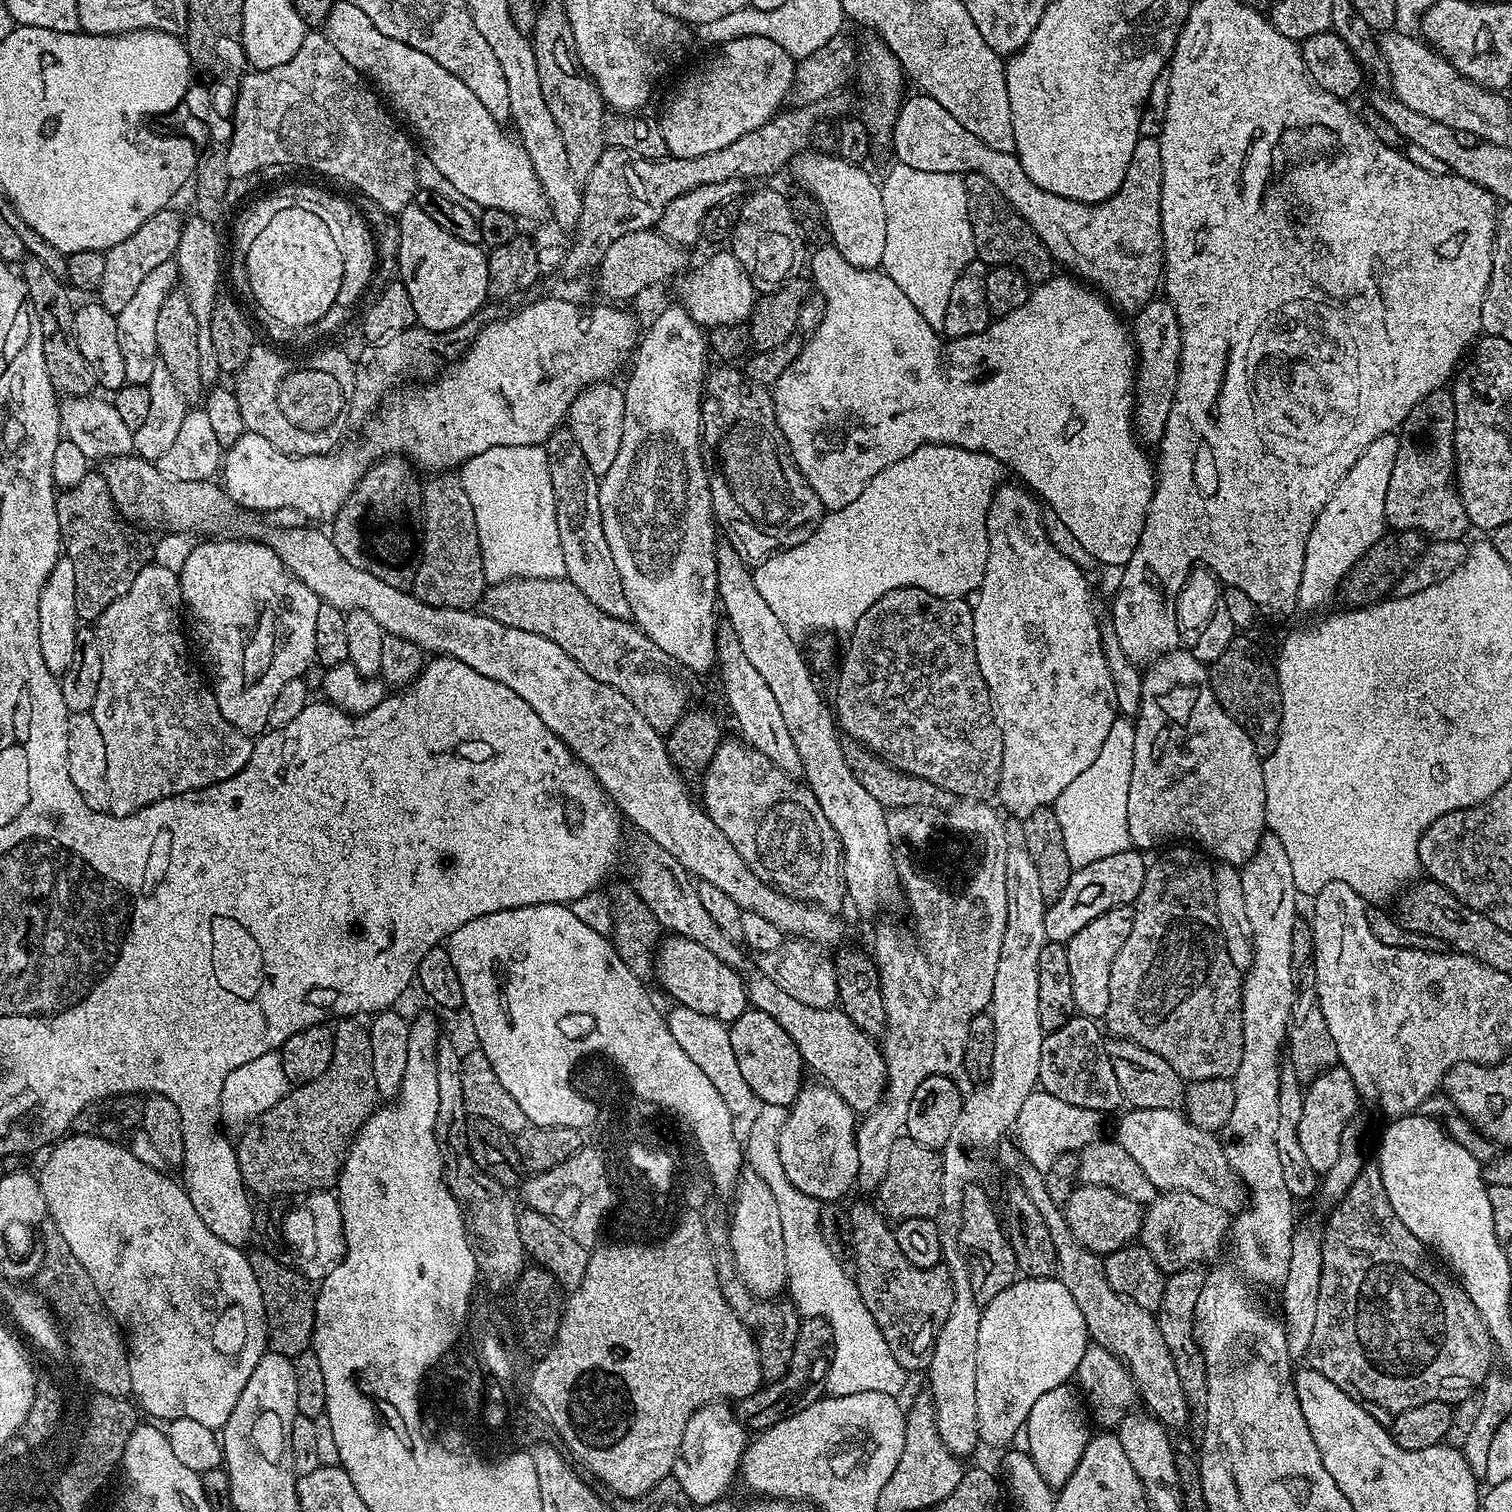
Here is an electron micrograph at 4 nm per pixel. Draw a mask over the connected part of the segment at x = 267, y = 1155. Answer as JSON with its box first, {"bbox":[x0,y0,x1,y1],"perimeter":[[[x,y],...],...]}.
{"bbox":[235,1018,382,1198],"perimeter":[[[356,1018],[341,1019],[334,1028],[334,1058],[326,1074],[293,1087],[284,1099],[264,1112],[258,1126],[247,1129],[248,1136],[242,1137],[240,1144],[238,1140],[235,1150],[240,1173],[244,1187],[253,1197],[267,1194],[278,1198],[276,1196],[292,1196],[295,1192],[311,1194],[337,1187],[352,1141],[360,1127],[377,1112],[382,1100],[374,1082],[368,1028],[360,1022]]]}

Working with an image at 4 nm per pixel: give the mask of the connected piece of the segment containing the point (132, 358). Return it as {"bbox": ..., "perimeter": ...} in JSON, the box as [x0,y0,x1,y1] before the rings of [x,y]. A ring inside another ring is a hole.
{"bbox":[115,259,181,384],"perimeter":[[[175,259],[162,262],[155,270],[146,274],[142,286],[130,297],[130,303],[121,312],[115,313],[118,326],[118,342],[122,342],[122,358],[125,359],[126,378],[129,384],[148,384],[150,374],[154,374],[154,366],[158,363],[158,314],[162,304],[177,287],[181,279],[180,270]],[[177,282],[177,284],[176,284]]]}

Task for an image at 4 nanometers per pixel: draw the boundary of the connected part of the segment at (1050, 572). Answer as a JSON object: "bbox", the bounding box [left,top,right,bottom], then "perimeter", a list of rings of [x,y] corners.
{"bbox":[972,487,1118,818],"perimeter":[[[1004,487],[996,490],[992,508],[988,512],[988,561],[986,574],[982,578],[978,595],[974,600],[972,617],[978,670],[982,670],[982,678],[986,678],[986,686],[992,695],[992,706],[996,713],[996,720],[1000,723],[1004,747],[998,800],[1004,803],[1005,813],[1013,812],[1014,815],[1020,816],[1019,818],[1026,818],[1039,808],[1052,808],[1058,794],[1062,794],[1062,790],[1066,790],[1066,786],[1070,786],[1070,782],[1074,782],[1074,778],[1078,778],[1078,774],[1082,774],[1082,770],[1087,770],[1090,762],[1098,758],[1098,750],[1102,750],[1102,744],[1110,734],[1110,726],[1114,726],[1118,718],[1118,709],[1114,678],[1110,674],[1110,666],[1106,662],[1106,654],[1100,641],[1102,627],[1100,628],[1099,622],[1096,621],[1096,612],[1092,609],[1092,592],[1088,589],[1088,580],[1084,577],[1083,570],[1075,564],[1077,561],[1073,557],[1062,554],[1062,550],[1058,550],[1052,544],[1051,538],[1048,537],[1048,529],[1042,523],[1042,508],[1037,499],[1027,491],[1024,493],[1018,488]]]}

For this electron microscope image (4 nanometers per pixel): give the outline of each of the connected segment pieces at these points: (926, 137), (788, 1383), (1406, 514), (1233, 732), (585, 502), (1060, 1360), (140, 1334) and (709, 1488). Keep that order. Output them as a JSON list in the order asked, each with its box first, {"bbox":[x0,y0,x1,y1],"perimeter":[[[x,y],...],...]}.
[{"bbox":[891,94,1164,314],"perimeter":[[[923,94],[909,95],[900,106],[900,113],[892,131],[891,151],[896,151],[896,160],[910,166],[914,170],[926,170],[946,174],[954,172],[967,174],[977,172],[986,174],[994,186],[1008,199],[1016,212],[1038,234],[1038,238],[1048,247],[1052,256],[1061,269],[1067,270],[1073,277],[1098,286],[1105,300],[1121,313],[1135,314],[1145,308],[1157,295],[1164,275],[1164,239],[1162,238],[1162,218],[1160,203],[1162,202],[1162,150],[1160,142],[1154,136],[1141,136],[1134,146],[1134,158],[1130,158],[1130,166],[1126,170],[1126,178],[1122,186],[1109,200],[1100,204],[1083,204],[1070,198],[1062,198],[1058,194],[1050,194],[1030,180],[1024,172],[1024,167],[1011,152],[994,150],[994,146],[986,146],[978,134],[970,134],[946,106],[938,103],[934,97]]]},{"bbox":[743,1318,832,1434],"perimeter":[[[819,1318],[801,1319],[798,1338],[794,1342],[794,1350],[784,1377],[771,1381],[743,1401],[743,1415],[746,1417],[747,1427],[753,1433],[759,1434],[765,1428],[789,1420],[794,1414],[806,1410],[806,1406],[814,1406],[814,1402],[818,1402],[825,1395],[831,1355],[832,1331],[828,1323]]]},{"bbox":[1384,390,1470,541],"perimeter":[[[1448,390],[1426,394],[1400,425],[1398,458],[1394,458],[1394,470],[1390,473],[1384,499],[1384,518],[1389,529],[1397,528],[1400,534],[1425,532],[1432,536],[1428,538],[1459,541],[1470,532],[1468,515],[1454,483],[1455,429],[1454,398]]]},{"bbox":[1128,650,1266,866],"perimeter":[[[1173,650],[1165,652],[1155,662],[1147,665],[1146,671],[1141,675],[1142,702],[1140,714],[1135,719],[1136,733],[1134,734],[1134,770],[1130,782],[1128,795],[1128,838],[1137,849],[1152,848],[1163,840],[1172,840],[1175,836],[1185,836],[1188,840],[1197,840],[1199,847],[1212,848],[1213,852],[1223,863],[1243,866],[1256,852],[1260,844],[1260,837],[1266,832],[1266,782],[1264,781],[1264,765],[1261,753],[1256,751],[1254,742],[1246,734],[1246,730],[1234,718],[1226,714],[1226,710],[1218,702],[1212,689],[1212,677],[1207,663],[1187,650]]]},{"bbox":[543,426,632,620],"perimeter":[[[561,426],[543,445],[543,455],[548,458],[550,483],[554,485],[558,542],[562,542],[562,558],[566,562],[564,575],[602,614],[618,620],[632,620],[630,602],[626,590],[622,590],[622,578],[618,566],[614,566],[614,554],[610,554],[610,542],[606,542],[606,530],[602,526],[600,505],[600,481],[586,466],[586,457],[574,438],[572,429]]]},{"bbox":[976,1278,1090,1448],"perimeter":[[[1017,1278],[1010,1286],[1006,1286],[1002,1290],[1002,1294],[998,1294],[988,1304],[983,1305],[980,1313],[980,1325],[978,1326],[978,1386],[976,1387],[976,1397],[978,1398],[978,1430],[976,1435],[981,1445],[989,1444],[990,1447],[996,1448],[999,1444],[1008,1444],[1016,1435],[1021,1435],[1022,1429],[1028,1423],[1028,1415],[1034,1406],[1034,1402],[1038,1402],[1038,1398],[1042,1398],[1042,1394],[1046,1394],[1046,1390],[1054,1390],[1054,1386],[1062,1386],[1069,1383],[1075,1377],[1078,1366],[1082,1362],[1082,1354],[1086,1354],[1086,1350],[1090,1347],[1090,1333],[1088,1331],[1088,1323],[1084,1320],[1082,1310],[1078,1310],[1078,1302],[1074,1302],[1074,1294],[1070,1294],[1070,1290],[1066,1290],[1066,1286],[1059,1278]]]},{"bbox":[37,1133,268,1430],"perimeter":[[[73,1133],[62,1138],[53,1145],[53,1148],[47,1153],[49,1154],[46,1162],[42,1166],[41,1172],[38,1172],[37,1180],[39,1182],[40,1189],[42,1190],[44,1201],[47,1204],[48,1216],[50,1220],[56,1223],[60,1234],[64,1236],[64,1240],[70,1246],[72,1253],[78,1257],[78,1260],[82,1262],[86,1272],[90,1275],[90,1278],[94,1280],[96,1290],[101,1294],[102,1302],[107,1306],[109,1312],[112,1314],[113,1319],[120,1324],[123,1329],[123,1335],[126,1337],[127,1349],[128,1349],[128,1360],[130,1366],[130,1375],[133,1382],[133,1388],[131,1395],[134,1397],[135,1403],[139,1405],[141,1409],[143,1407],[149,1412],[152,1417],[160,1422],[171,1422],[178,1418],[194,1418],[194,1422],[202,1422],[202,1426],[211,1428],[213,1430],[222,1430],[226,1426],[226,1422],[230,1418],[230,1413],[234,1411],[234,1406],[238,1403],[238,1398],[242,1394],[242,1390],[246,1390],[246,1382],[250,1382],[250,1374],[254,1374],[254,1366],[258,1366],[258,1362],[266,1354],[268,1348],[268,1323],[266,1322],[266,1314],[264,1313],[264,1303],[262,1302],[262,1290],[258,1286],[258,1278],[254,1274],[252,1269],[252,1261],[246,1255],[244,1248],[235,1248],[230,1246],[230,1242],[222,1242],[222,1238],[218,1238],[218,1234],[214,1234],[214,1230],[210,1230],[210,1226],[206,1226],[206,1222],[202,1222],[202,1217],[198,1215],[198,1210],[195,1210],[194,1206],[191,1205],[188,1192],[185,1191],[183,1185],[176,1179],[172,1180],[170,1177],[162,1174],[161,1169],[154,1168],[137,1158],[131,1149],[123,1143],[102,1139],[94,1138],[93,1135],[82,1135],[80,1133]]]},{"bbox":[672,1403,750,1506],"perimeter":[[[701,1403],[686,1422],[676,1465],[672,1467],[672,1476],[678,1486],[686,1490],[686,1498],[690,1498],[696,1506],[714,1504],[729,1495],[728,1487],[735,1476],[737,1479],[740,1463],[744,1460],[744,1449],[750,1443],[749,1433],[739,1415],[736,1417],[724,1404],[708,1403]]]}]

